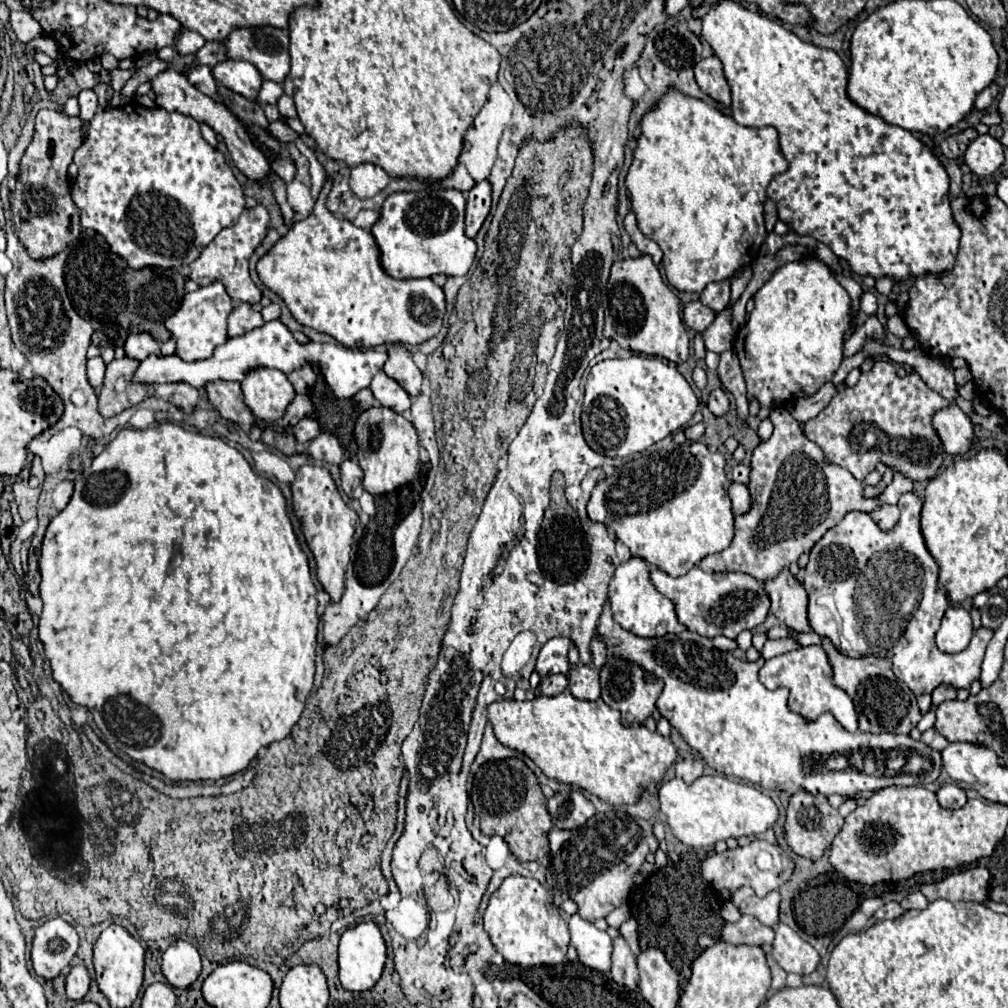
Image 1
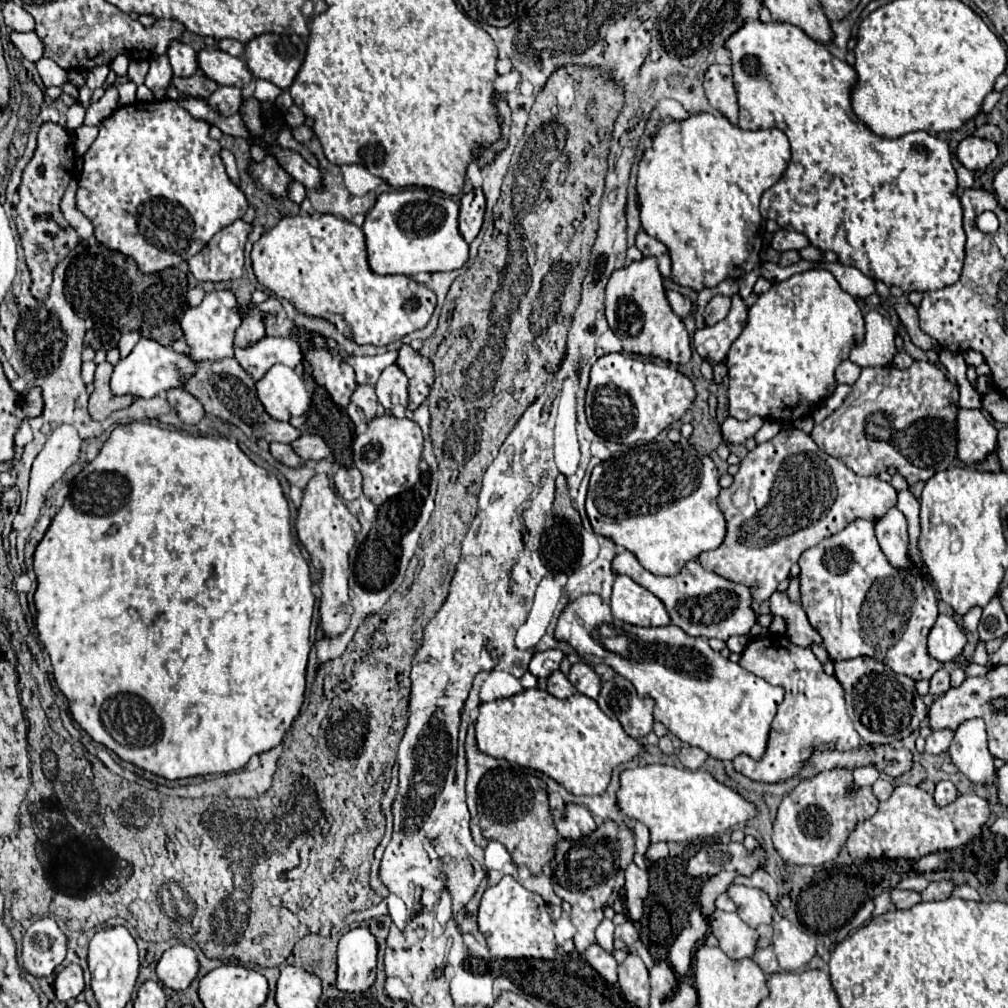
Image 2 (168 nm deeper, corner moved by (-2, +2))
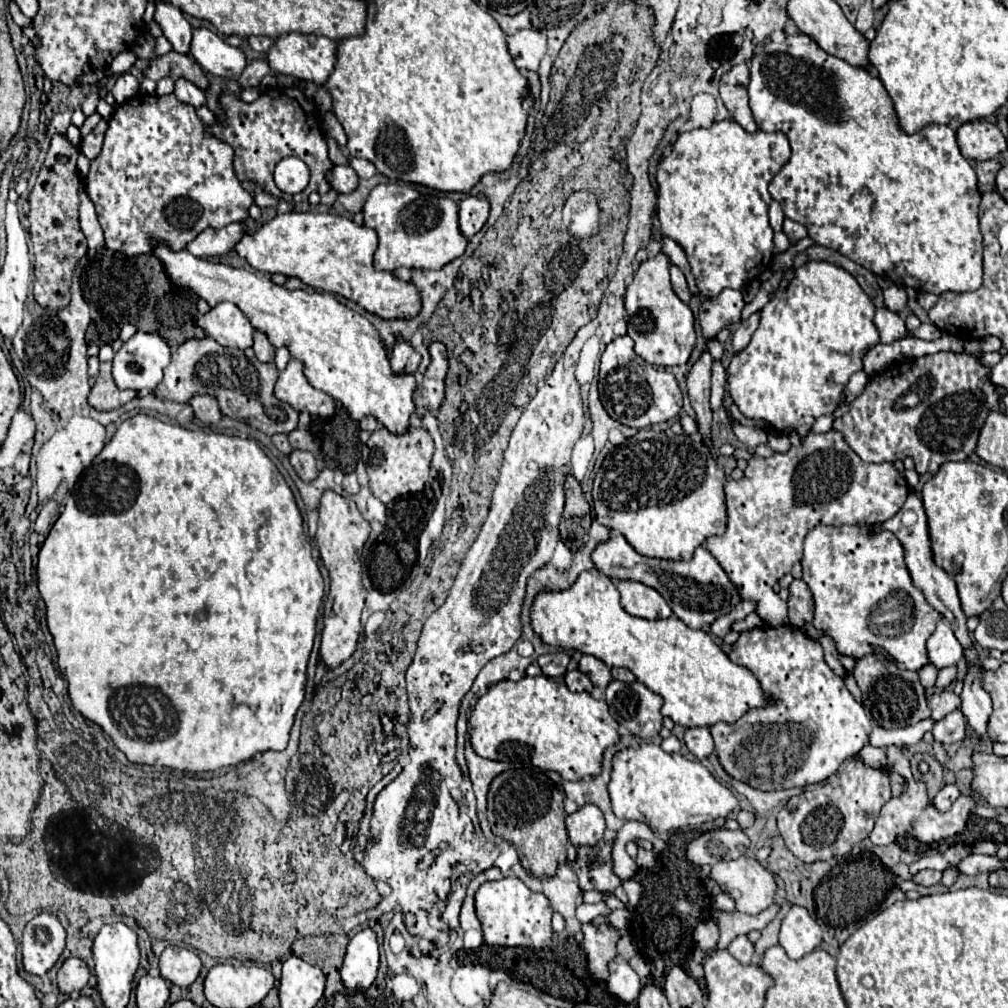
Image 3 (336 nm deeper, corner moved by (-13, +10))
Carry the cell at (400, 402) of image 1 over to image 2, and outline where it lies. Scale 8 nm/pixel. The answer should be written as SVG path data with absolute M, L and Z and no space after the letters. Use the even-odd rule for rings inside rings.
M390 365L382 371L376 383L376 395L384 407L390 407L392 399L400 401L402 405L408 403L408 377L398 365Z

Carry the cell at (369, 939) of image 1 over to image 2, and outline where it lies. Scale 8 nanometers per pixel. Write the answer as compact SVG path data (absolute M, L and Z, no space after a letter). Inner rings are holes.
M366 927L348 931L338 941L338 979L336 987L346 993L358 993L372 987L376 979L378 943Z

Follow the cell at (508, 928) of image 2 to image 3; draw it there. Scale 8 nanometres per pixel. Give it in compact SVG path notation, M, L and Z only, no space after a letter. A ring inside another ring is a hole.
M505 877L501 881L487 881L475 895L477 917L483 925L485 943L501 947L545 947L551 941L553 907L541 893L533 893L521 879Z

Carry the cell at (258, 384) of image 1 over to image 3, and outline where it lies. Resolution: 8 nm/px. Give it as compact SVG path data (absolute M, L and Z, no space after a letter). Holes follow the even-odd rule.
M291 359L285 371L279 373L275 383L275 397L295 411L309 409L313 415L329 417L335 411L335 401L327 393L309 385L307 377L303 375L303 365L297 359Z

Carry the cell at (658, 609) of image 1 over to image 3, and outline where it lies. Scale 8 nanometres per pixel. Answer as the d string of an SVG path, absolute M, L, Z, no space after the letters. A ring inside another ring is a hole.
M619 581L617 589L621 593L621 605L629 615L643 619L663 619L673 615L667 601L653 587L639 581Z

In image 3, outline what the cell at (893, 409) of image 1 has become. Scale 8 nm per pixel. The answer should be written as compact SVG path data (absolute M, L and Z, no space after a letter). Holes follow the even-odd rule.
M935 353L917 357L913 361L903 361L901 365L893 365L885 373L877 373L865 385L863 393L851 403L851 409L835 419L833 429L841 433L847 445L865 461L865 463L895 463L905 457L915 461L915 471L919 475L931 473L935 475L939 467L947 461L965 461L977 445L979 431L985 423L985 417L991 409L997 407L995 385L989 381L989 369L979 365L979 361L967 353Z

